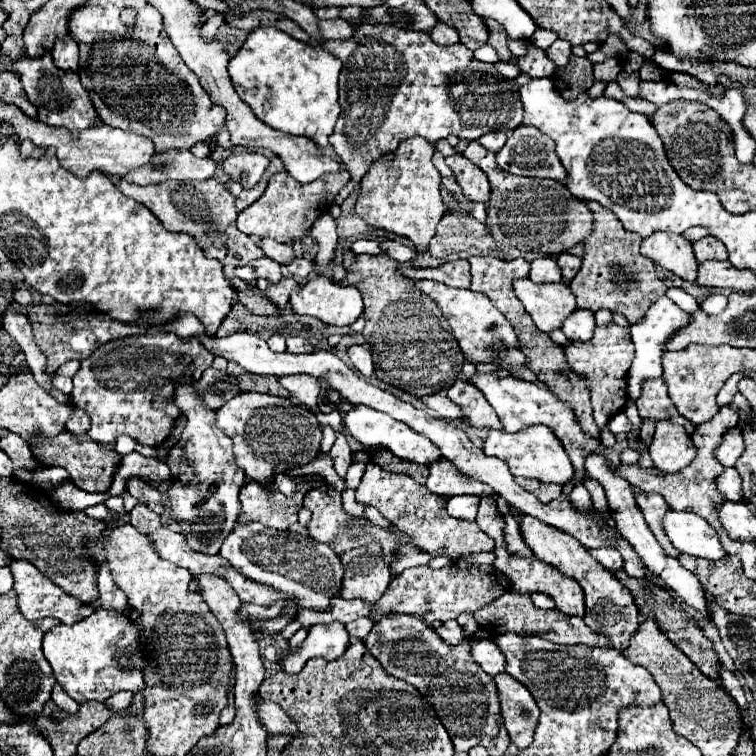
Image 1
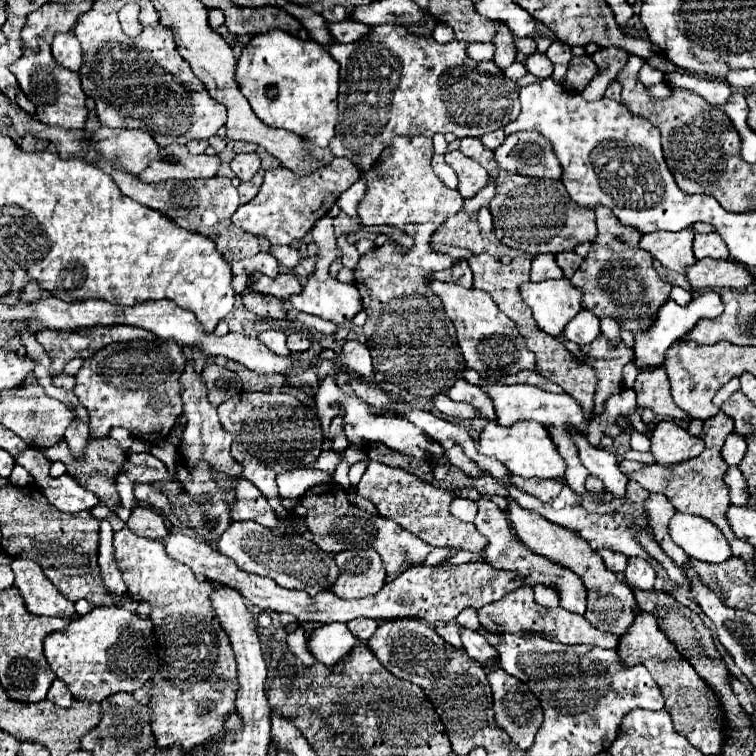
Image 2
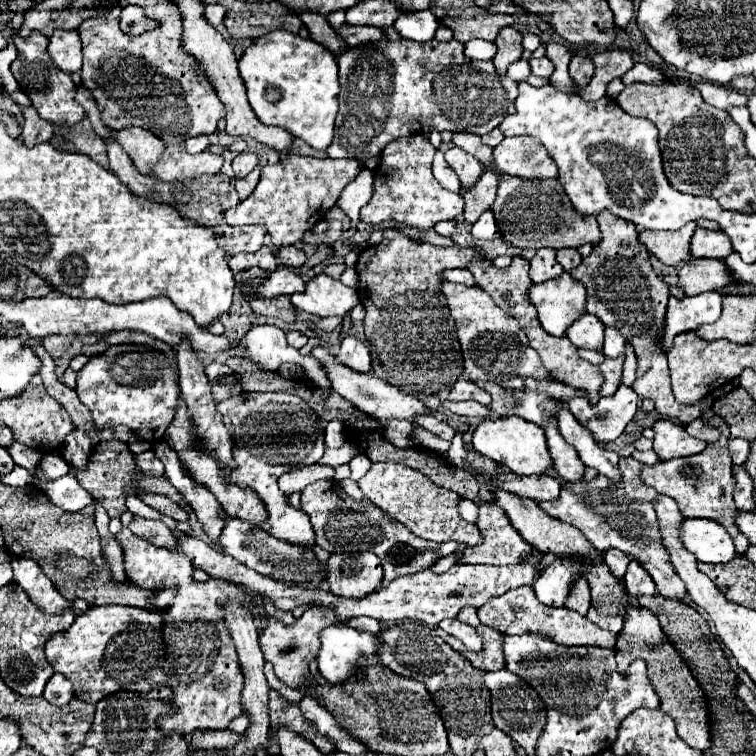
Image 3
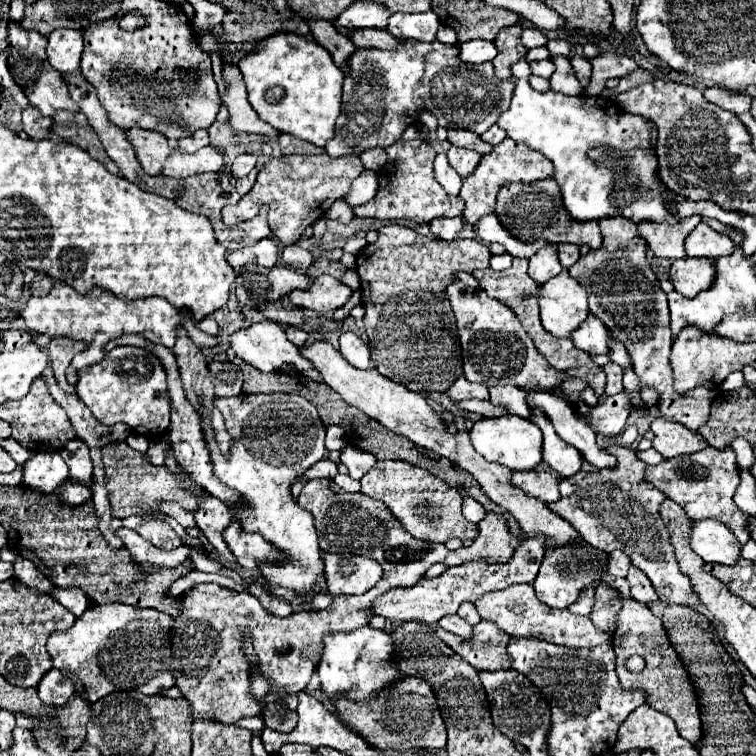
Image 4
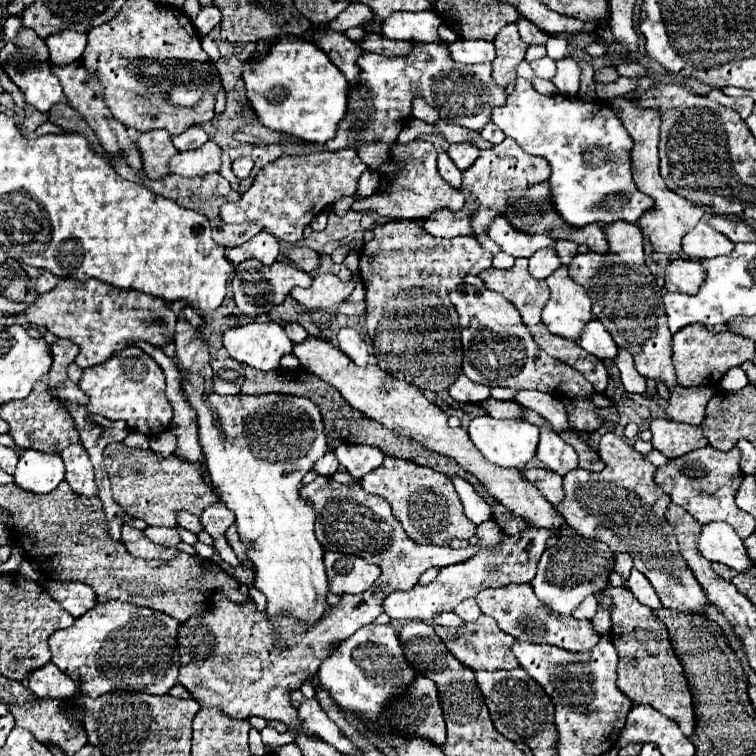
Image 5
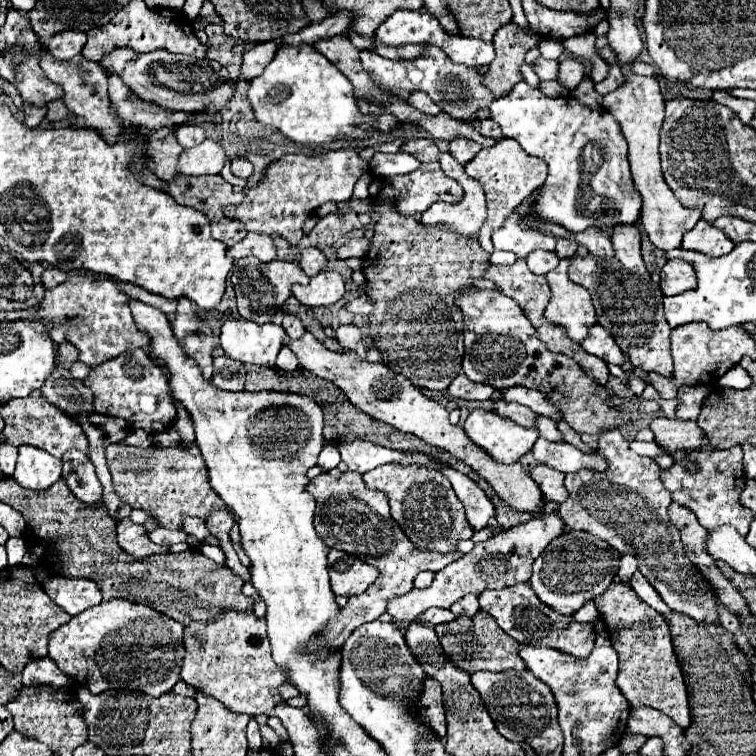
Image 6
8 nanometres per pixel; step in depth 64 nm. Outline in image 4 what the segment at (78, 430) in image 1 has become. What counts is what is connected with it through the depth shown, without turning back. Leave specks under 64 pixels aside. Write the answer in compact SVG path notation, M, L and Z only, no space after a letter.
M74 438L72 442L68 442L68 446L64 446L64 450L60 450L60 456L64 458L64 462L70 470L68 480L74 484L90 486L92 460L88 456L88 446L84 446L84 442L80 442L80 438Z

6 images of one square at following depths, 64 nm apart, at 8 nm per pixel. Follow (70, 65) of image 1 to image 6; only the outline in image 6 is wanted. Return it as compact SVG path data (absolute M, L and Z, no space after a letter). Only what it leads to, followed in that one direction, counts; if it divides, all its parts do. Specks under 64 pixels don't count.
M64 30L50 38L48 50L58 60L70 60L72 56L80 54L82 46L86 44L86 34L80 30Z

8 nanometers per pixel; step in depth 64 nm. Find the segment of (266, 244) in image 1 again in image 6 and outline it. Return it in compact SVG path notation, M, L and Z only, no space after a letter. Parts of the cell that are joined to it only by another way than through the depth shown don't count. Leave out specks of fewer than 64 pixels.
M306 248L300 252L300 268L308 276L316 276L318 272L322 272L326 268L326 264L328 264L328 258L318 248Z

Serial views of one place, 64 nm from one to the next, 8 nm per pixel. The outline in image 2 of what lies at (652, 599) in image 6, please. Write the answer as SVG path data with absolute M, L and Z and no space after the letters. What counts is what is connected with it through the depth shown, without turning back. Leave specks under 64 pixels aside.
M634 556L628 560L628 568L624 572L624 578L632 590L652 590L656 574L646 560Z

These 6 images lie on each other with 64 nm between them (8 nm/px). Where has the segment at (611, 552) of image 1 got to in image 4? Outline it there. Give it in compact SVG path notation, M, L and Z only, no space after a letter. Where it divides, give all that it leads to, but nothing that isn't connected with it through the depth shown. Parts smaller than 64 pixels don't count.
M622 550L612 552L610 558L608 558L608 570L614 576L626 576L628 570L630 570L630 566L632 566L632 562L630 562L630 558Z

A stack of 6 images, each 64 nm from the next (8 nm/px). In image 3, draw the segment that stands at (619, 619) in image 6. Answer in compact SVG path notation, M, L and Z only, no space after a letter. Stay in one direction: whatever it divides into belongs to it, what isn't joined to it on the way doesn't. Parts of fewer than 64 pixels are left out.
M628 604L626 616L624 616L624 628L618 632L614 652L616 652L618 672L622 672L622 674L634 658L642 658L648 664L648 680L654 686L656 694L660 696L660 710L672 716L672 720L676 722L678 736L688 746L692 746L696 750L706 750L710 746L710 728L708 728L704 694L702 694L698 682L694 680L694 676L690 674L686 662L666 640L666 634L662 630L658 618L648 608Z

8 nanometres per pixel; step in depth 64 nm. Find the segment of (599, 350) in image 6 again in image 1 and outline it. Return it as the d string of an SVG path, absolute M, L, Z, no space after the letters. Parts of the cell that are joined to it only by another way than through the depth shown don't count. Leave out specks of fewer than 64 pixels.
M576 310L568 322L564 322L562 332L572 340L572 342L588 342L588 338L594 336L594 314L590 310Z

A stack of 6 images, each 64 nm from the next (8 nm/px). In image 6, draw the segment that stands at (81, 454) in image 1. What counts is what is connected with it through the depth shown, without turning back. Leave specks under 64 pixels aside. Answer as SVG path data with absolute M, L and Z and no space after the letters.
M120 442L106 448L106 460L120 500L128 502L132 508L148 510L164 528L180 530L186 516L196 516L206 522L210 512L228 510L224 502L220 502L220 496L208 486L208 470L196 444L136 448Z

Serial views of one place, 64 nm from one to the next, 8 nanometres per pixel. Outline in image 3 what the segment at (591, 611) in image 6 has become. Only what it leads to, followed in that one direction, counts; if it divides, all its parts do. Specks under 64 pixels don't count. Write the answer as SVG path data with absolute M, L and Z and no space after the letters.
M580 578L580 582L576 582L576 586L572 590L572 598L568 598L568 602L564 606L586 616L586 612L590 608L590 584Z

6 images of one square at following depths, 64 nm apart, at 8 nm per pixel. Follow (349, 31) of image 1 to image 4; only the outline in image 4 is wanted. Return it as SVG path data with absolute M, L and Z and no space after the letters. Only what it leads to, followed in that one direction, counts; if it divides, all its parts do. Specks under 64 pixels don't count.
M364 28L364 30L354 30L350 40L358 48L378 48L378 50L394 50L400 46L400 40L392 38L386 30L378 28Z

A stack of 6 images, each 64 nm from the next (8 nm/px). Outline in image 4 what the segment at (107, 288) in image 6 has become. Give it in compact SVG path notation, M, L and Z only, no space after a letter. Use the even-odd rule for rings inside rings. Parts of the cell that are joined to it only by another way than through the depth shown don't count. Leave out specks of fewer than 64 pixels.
M56 282L50 294L42 298L30 298L28 304L20 310L20 316L26 322L26 328L30 332L38 334L48 334L52 338L72 338L72 340L82 340L86 344L86 350L76 354L72 360L72 366L76 370L82 370L86 366L98 364L104 354L106 354L106 344L110 340L116 340L126 334L144 334L146 340L162 344L166 348L174 346L176 340L176 328L178 324L188 330L188 336L192 342L200 348L212 348L218 344L216 338L210 334L200 332L178 308L174 308L168 300L164 298L134 298L134 300L124 300L116 298L116 294L108 292L106 288L94 286L88 290L88 294L76 292L72 286L64 282ZM152 334L152 336L150 336Z

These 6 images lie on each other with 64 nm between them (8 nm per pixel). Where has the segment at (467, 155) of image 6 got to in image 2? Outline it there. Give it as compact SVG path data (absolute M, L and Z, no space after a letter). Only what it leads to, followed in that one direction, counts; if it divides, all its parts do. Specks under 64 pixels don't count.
M460 150L448 152L446 154L446 162L458 174L458 182L460 182L458 184L458 192L464 198L470 198L472 194L476 194L488 182L488 172L476 160L464 156Z

